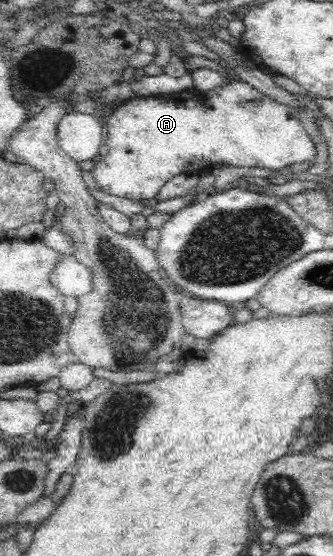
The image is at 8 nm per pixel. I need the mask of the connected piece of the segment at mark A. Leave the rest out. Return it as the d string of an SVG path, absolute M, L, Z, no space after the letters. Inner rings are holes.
M233 79L231 81L225 81L221 86L215 86L211 90L199 90L198 87L193 87L189 90L181 90L179 92L165 93L151 97L134 96L130 100L125 101L123 105L118 105L105 121L108 125L108 135L103 157L91 170L92 176L96 180L99 190L107 192L107 194L112 194L113 196L118 196L119 198L130 198L131 200L147 199L153 201L162 186L178 174L200 174L201 172L207 172L222 165L273 168L273 170L275 168L291 168L293 165L311 162L311 160L315 160L316 156L316 146L309 138L305 129L303 129L303 125L299 121L299 115L295 109L269 98L269 96L259 92L247 82L235 81Z

